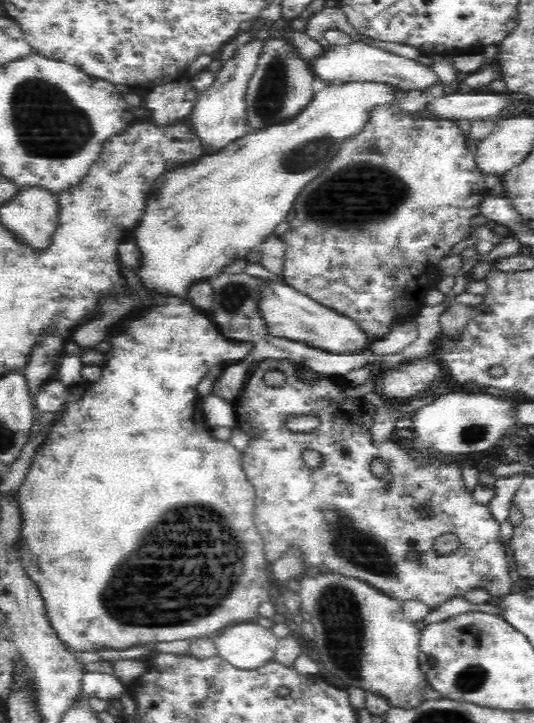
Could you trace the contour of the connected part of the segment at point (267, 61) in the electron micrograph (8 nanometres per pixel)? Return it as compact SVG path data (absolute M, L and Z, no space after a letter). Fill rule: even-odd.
M268 38L264 43L262 53L259 55L255 72L251 74L250 80L246 82L246 92L243 93L243 102L246 103L246 114L244 114L243 122L250 127L251 131L261 131L277 124L292 123L309 107L316 92L312 88L314 84L313 73L308 70L308 66L304 61L297 58L295 48L290 42L279 39Z

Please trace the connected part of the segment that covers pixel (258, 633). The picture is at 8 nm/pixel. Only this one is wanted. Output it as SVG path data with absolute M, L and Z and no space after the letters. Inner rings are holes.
M240 623L210 637L218 656L234 668L257 671L272 662L279 639L258 623Z

